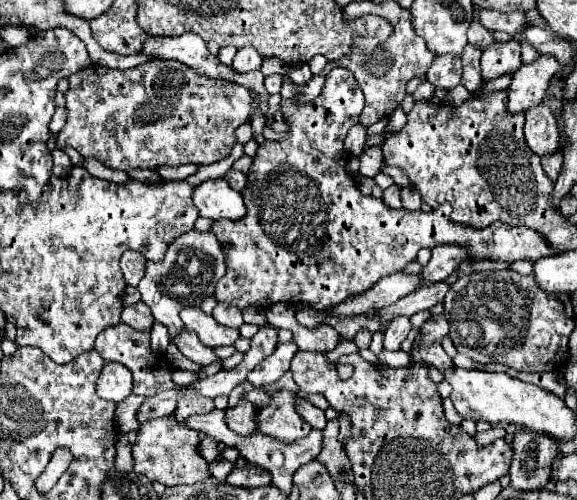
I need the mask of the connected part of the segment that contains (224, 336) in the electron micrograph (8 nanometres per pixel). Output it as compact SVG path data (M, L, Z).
M198 307L196 309L184 309L184 325L188 331L196 333L198 339L208 345L208 347L222 347L222 345L234 345L234 341L240 337L238 329L228 329L212 315L202 313Z

